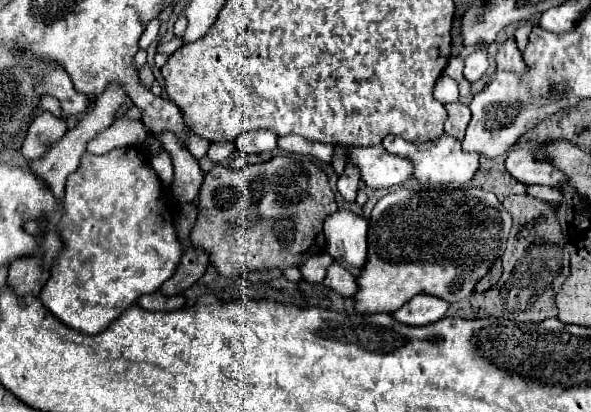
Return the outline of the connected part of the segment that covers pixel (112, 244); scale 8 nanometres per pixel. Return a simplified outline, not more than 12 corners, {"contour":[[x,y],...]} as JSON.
{"contour":[[137,148],[83,154],[39,298],[95,336],[181,244]]}

